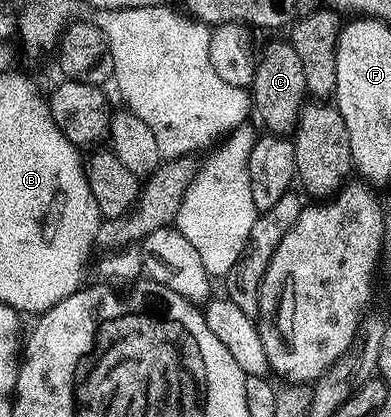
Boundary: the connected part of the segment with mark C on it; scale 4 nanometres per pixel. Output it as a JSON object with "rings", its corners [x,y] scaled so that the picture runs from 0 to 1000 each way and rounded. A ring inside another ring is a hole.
{"rings":[[[739,96],[701,98],[680,120],[668,120],[650,161],[645,197],[645,271],[670,288],[683,321],[742,324],[762,300],[762,278],[770,271],[788,225],[777,199],[777,161],[767,161],[767,132],[757,132]]]}

